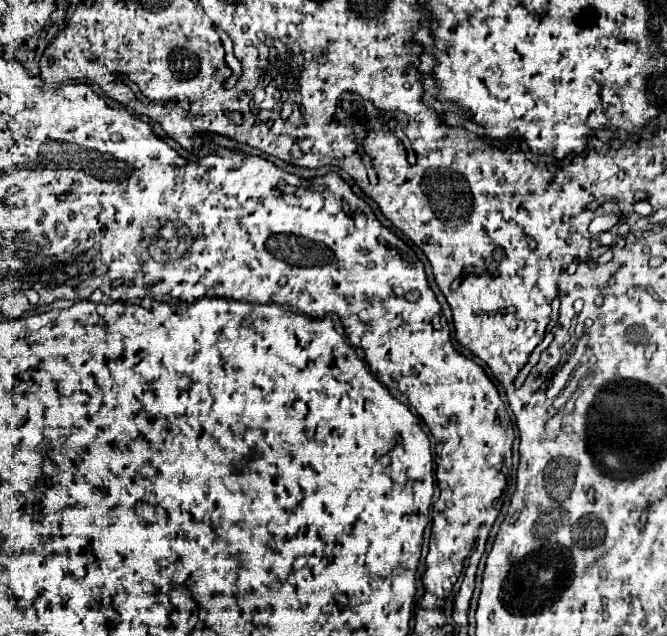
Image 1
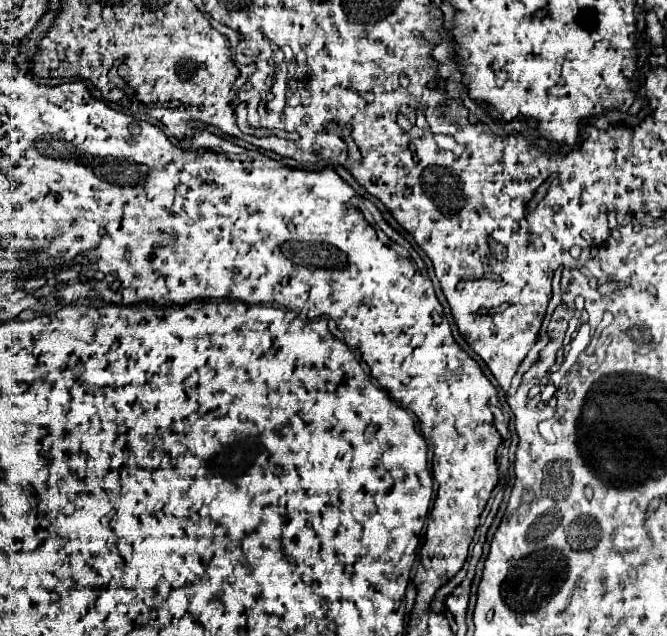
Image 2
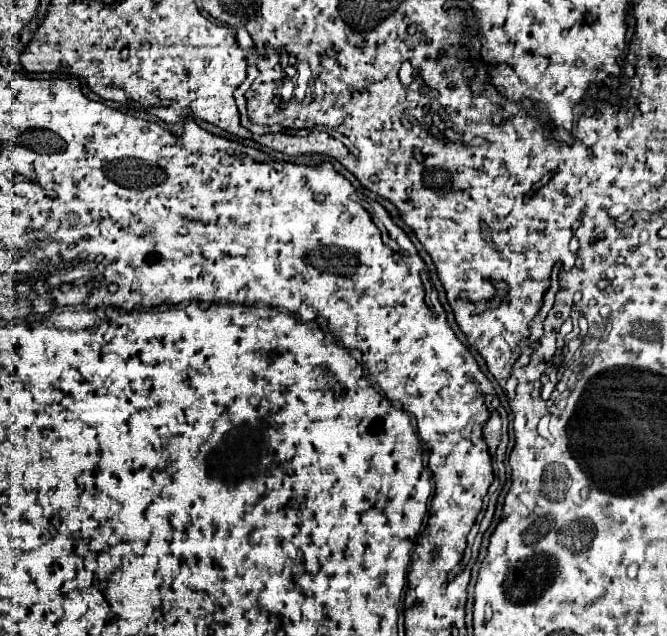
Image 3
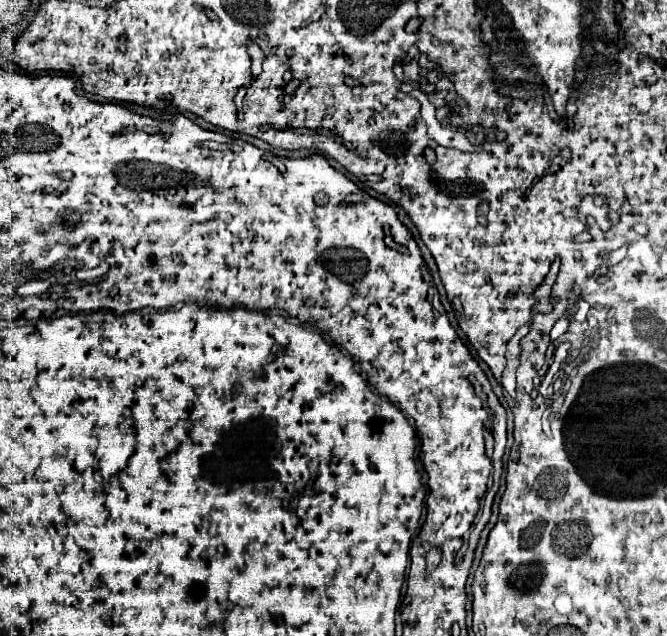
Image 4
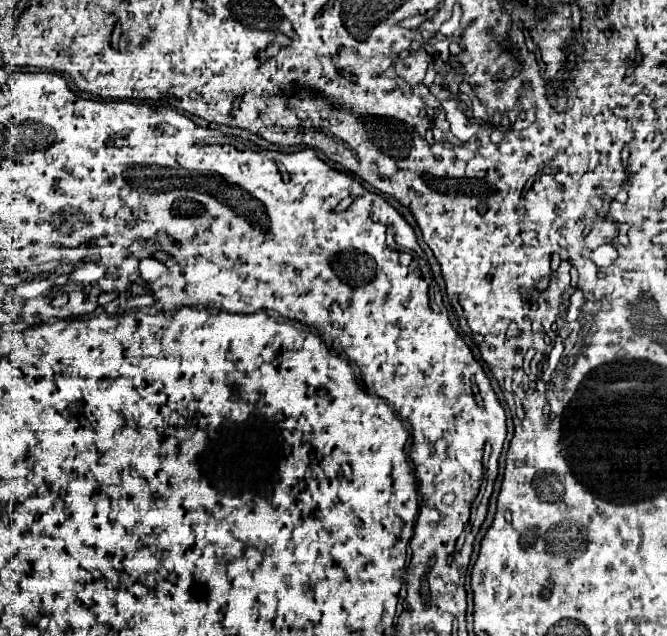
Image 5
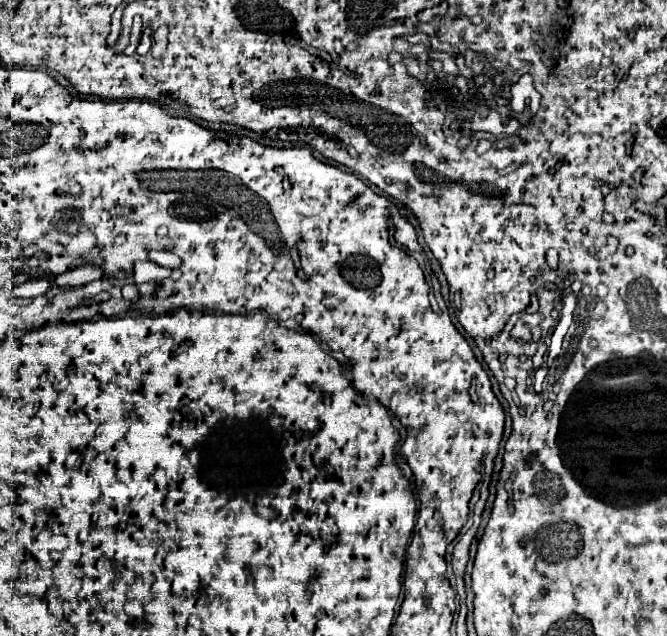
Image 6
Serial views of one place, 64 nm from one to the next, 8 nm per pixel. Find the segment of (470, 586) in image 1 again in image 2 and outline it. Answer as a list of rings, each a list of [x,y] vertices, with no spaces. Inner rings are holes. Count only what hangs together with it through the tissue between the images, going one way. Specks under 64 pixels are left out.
[[[472,576],[470,580],[464,580],[454,592],[452,596],[448,596],[448,616],[460,616],[460,620],[466,620],[466,608],[468,608],[468,596],[470,596],[470,582],[472,582]]]

